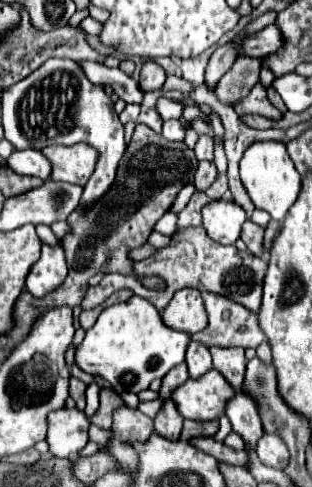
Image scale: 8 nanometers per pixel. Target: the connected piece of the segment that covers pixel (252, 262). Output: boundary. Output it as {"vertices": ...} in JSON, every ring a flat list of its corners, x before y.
{"vertices":[[203,226,187,228,187,230,181,230,181,232,173,234,173,244,169,248,159,250,155,256,151,256,147,260,141,260,135,266,135,276,139,276,139,278,145,278,145,276,163,278,165,280,163,290,149,290,135,276,105,274,105,278,97,286,89,286,89,290,87,290,87,294,81,302,81,308,83,310,95,308,105,298,109,298,113,292,129,288,129,290,133,290,133,294,149,300,157,310,163,310,177,290,195,288,195,290,201,290,201,292,217,292,221,296,227,296,227,298,243,304,251,312,259,312,265,270,267,270,267,260,265,258,255,256,247,250,245,250,245,258,241,258,241,252,235,246,215,244,215,240,211,240,207,236]]}

